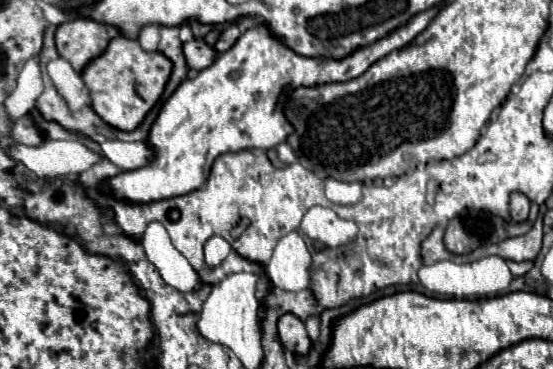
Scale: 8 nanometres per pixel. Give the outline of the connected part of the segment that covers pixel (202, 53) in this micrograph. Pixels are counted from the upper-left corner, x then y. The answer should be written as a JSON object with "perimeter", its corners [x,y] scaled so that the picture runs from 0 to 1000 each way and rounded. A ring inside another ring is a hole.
{"perimeter":[[[345,108],[345,114],[335,114],[331,119],[331,146],[335,146],[335,163],[338,163],[338,179],[345,190],[356,190],[363,195],[367,184],[382,179],[382,168],[389,163],[389,136],[378,130],[367,108]]]}

